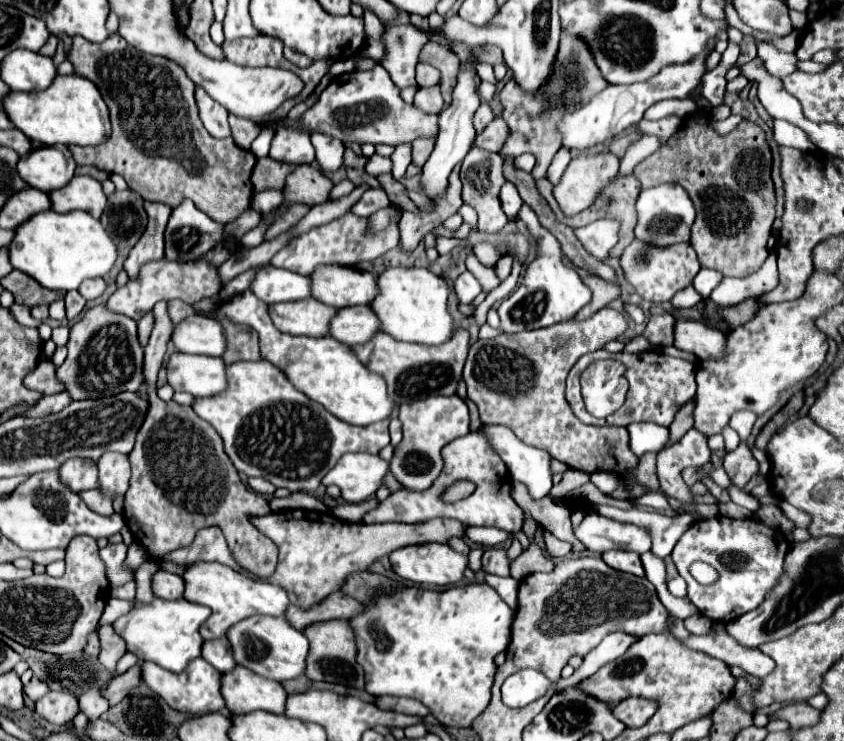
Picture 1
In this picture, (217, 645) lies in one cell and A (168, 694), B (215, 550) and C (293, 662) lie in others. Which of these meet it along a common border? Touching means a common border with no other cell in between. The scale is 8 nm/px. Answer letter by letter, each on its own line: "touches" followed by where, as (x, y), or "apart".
A: touches (211, 664)
B: apart
C: touches (232, 650)

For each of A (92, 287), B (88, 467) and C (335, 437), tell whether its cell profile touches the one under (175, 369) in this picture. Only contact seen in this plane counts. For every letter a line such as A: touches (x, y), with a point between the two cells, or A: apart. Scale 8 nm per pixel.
A: apart
B: apart
C: touches (223, 391)

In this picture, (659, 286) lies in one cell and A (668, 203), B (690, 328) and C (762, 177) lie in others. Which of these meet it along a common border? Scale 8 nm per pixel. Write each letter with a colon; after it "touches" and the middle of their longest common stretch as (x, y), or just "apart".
A: touches (658, 246)
B: apart
C: touches (695, 254)

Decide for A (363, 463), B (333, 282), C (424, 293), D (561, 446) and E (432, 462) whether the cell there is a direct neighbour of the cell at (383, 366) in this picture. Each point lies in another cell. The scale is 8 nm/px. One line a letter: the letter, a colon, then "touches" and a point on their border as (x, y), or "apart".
A: apart
B: apart
C: touches (419, 343)
D: touches (464, 362)
E: touches (427, 397)

